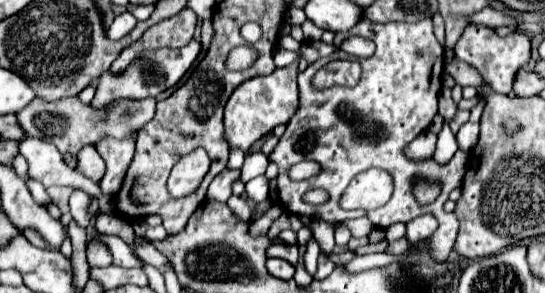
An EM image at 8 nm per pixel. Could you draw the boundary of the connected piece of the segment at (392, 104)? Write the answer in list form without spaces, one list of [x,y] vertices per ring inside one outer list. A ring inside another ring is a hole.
[[[363,19],[355,29],[347,33],[337,33],[335,37],[367,37],[377,45],[375,53],[367,59],[357,59],[363,67],[361,81],[357,87],[331,87],[317,91],[309,85],[311,77],[317,69],[327,65],[333,59],[351,59],[345,51],[335,51],[329,57],[317,59],[311,63],[303,73],[299,73],[299,91],[301,103],[293,119],[287,123],[285,135],[279,139],[275,151],[271,153],[271,161],[279,165],[279,181],[277,181],[277,195],[283,203],[283,209],[293,215],[307,215],[319,217],[327,223],[343,223],[345,219],[353,217],[369,217],[371,223],[379,229],[385,229],[397,221],[407,223],[417,215],[433,215],[439,221],[439,229],[433,233],[431,251],[437,261],[445,261],[449,251],[455,245],[455,237],[459,231],[459,221],[455,213],[445,213],[443,205],[449,199],[453,189],[461,189],[465,173],[467,173],[467,153],[457,151],[451,161],[439,165],[435,159],[413,161],[405,155],[405,147],[429,129],[433,117],[437,115],[437,97],[441,89],[441,73],[437,73],[437,57],[443,57],[443,49],[433,35],[431,21],[419,23],[373,23]],[[299,161],[317,161],[321,171],[303,181],[291,181],[287,177],[287,169]],[[379,167],[385,169],[395,183],[395,191],[391,201],[385,207],[375,211],[343,211],[339,207],[339,197],[343,195],[345,187],[349,185],[357,173]],[[413,177],[427,177],[439,179],[443,183],[443,191],[433,205],[421,207],[411,195],[411,179]],[[311,189],[325,189],[329,193],[329,201],[321,205],[311,205],[303,201],[303,195]]]

